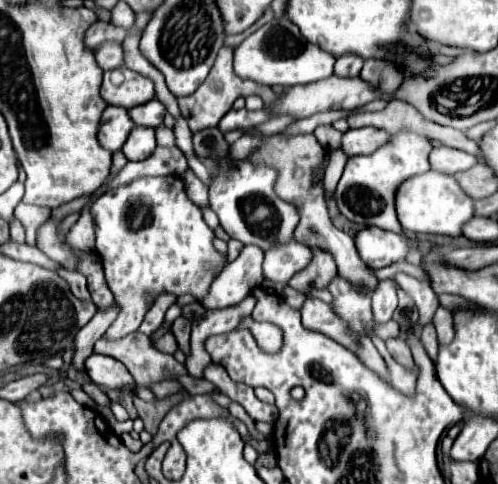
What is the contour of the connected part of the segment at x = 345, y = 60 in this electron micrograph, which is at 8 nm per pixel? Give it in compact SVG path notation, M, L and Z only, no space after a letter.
M342 54L342 58L336 60L336 66L334 66L334 74L336 76L358 76L360 70L362 70L362 64L364 60L354 56L354 54Z

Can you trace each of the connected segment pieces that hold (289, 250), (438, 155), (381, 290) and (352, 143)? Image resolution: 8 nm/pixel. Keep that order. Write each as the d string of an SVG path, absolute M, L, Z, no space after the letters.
M290 240L288 244L280 244L264 254L264 278L288 284L288 280L298 270L304 270L310 264L310 258L312 250L304 244L298 244L294 240Z
M434 146L430 152L430 166L432 170L444 172L444 174L456 174L462 170L468 170L476 164L476 156L450 148L450 146Z
M380 280L376 292L372 294L374 322L386 324L392 318L396 306L398 306L398 298L396 298L396 286L394 286L394 282Z
M356 128L356 130L348 130L342 138L342 150L348 156L356 156L356 154L370 154L374 150L378 150L378 146L384 146L390 140L390 134L386 130L378 130L378 128Z

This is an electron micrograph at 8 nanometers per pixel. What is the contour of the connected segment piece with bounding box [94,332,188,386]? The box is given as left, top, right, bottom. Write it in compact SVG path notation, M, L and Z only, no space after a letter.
M138 332L114 342L100 338L94 344L94 352L124 362L124 366L140 386L150 386L162 380L172 380L174 376L188 374L184 364L176 362L174 356L156 350L150 344L150 338Z

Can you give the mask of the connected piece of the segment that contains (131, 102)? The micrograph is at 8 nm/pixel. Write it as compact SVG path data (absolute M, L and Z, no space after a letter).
M106 70L102 80L102 98L122 108L140 106L154 98L154 82L134 70Z

